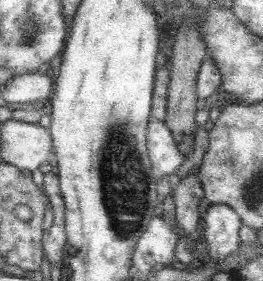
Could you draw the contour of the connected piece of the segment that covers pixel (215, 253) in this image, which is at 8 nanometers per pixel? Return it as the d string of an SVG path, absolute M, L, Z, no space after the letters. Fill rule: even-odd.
M209 206L201 216L201 250L211 258L211 262L223 262L239 248L239 216L229 206Z

